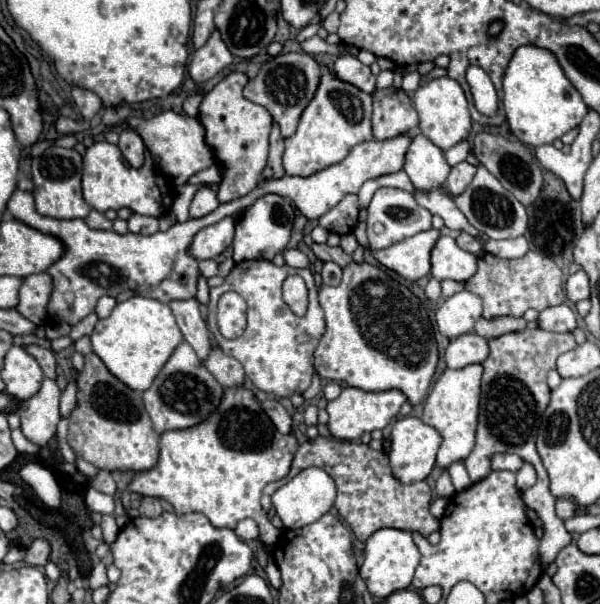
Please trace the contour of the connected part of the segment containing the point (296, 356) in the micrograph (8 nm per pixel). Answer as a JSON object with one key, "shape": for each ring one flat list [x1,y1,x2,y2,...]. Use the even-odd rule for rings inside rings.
{"shape":[[241,261,233,267,233,271,225,277,225,283,211,289,211,303,207,313,207,325,211,333,215,335,217,345,223,349,223,353,235,357,245,373,247,379,261,391,275,395,275,397,291,397,293,393,303,393,309,385,313,375,317,373,313,367,313,351,319,345,323,333,325,333,325,317,323,309,317,299,317,285,313,279,313,273,309,269,295,269,289,265,277,267,271,261],[287,275,301,275,309,287,311,293,311,307,307,309,305,317,297,317,291,313,291,309,281,299,281,283],[225,291,235,291,241,297,245,297,249,309,247,309,247,329,237,339,225,339,215,321,215,303]]}

